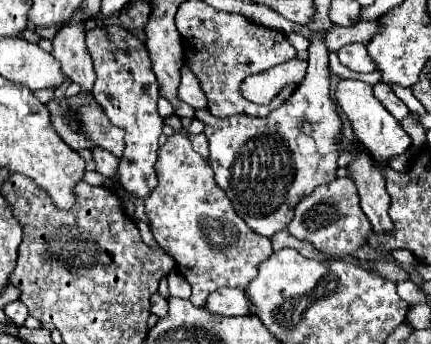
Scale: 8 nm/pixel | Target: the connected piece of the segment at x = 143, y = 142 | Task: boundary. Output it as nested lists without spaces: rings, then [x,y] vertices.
[[[97,26],[95,30],[89,30],[87,48],[97,74],[93,86],[95,100],[105,108],[109,120],[125,130],[125,152],[119,164],[119,184],[123,178],[123,190],[143,200],[157,186],[155,162],[163,128],[163,118],[157,112],[157,78],[153,74],[149,52],[137,36],[121,26]]]

